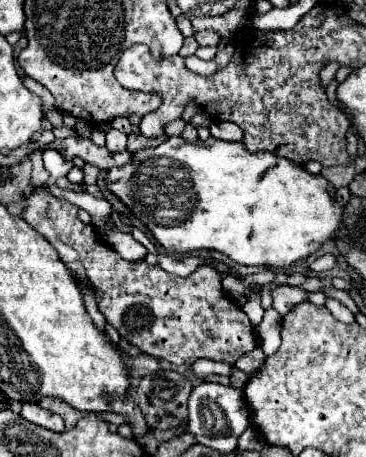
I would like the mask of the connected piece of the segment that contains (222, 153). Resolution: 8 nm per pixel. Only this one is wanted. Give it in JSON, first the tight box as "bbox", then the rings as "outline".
{"bbox":[107,136,343,268],"outline":[[[181,136],[177,138],[169,138],[167,142],[159,144],[157,148],[145,148],[145,150],[137,150],[133,152],[135,160],[131,164],[119,166],[119,168],[111,168],[107,174],[107,186],[113,194],[117,194],[133,212],[133,216],[137,216],[157,238],[157,242],[165,248],[165,250],[173,250],[173,252],[193,252],[193,250],[217,250],[225,256],[229,256],[231,260],[235,260],[237,264],[253,264],[253,266],[273,266],[273,268],[289,268],[299,260],[309,258],[313,252],[317,252],[327,240],[331,240],[335,236],[335,232],[339,230],[339,224],[343,220],[343,208],[335,198],[333,192],[329,190],[331,182],[325,180],[321,174],[309,174],[303,166],[299,164],[291,164],[287,158],[279,158],[271,152],[247,152],[243,148],[242,142],[225,142],[225,140],[217,140],[217,138],[207,138],[207,140],[197,140],[197,142],[183,142]]]}

